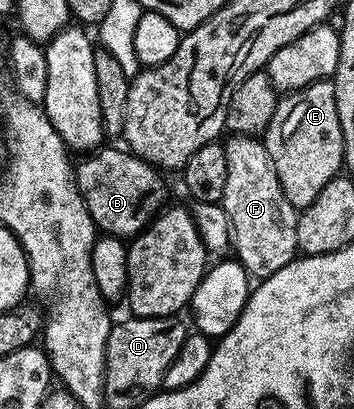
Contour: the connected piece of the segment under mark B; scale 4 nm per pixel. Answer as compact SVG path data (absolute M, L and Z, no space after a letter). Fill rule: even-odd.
M107 149L85 156L88 158L81 163L80 169L78 165L74 173L76 188L84 196L97 230L107 231L119 239L135 239L156 221L165 208L164 200L168 193L164 190L163 179L147 160L131 152L119 153L116 149Z

